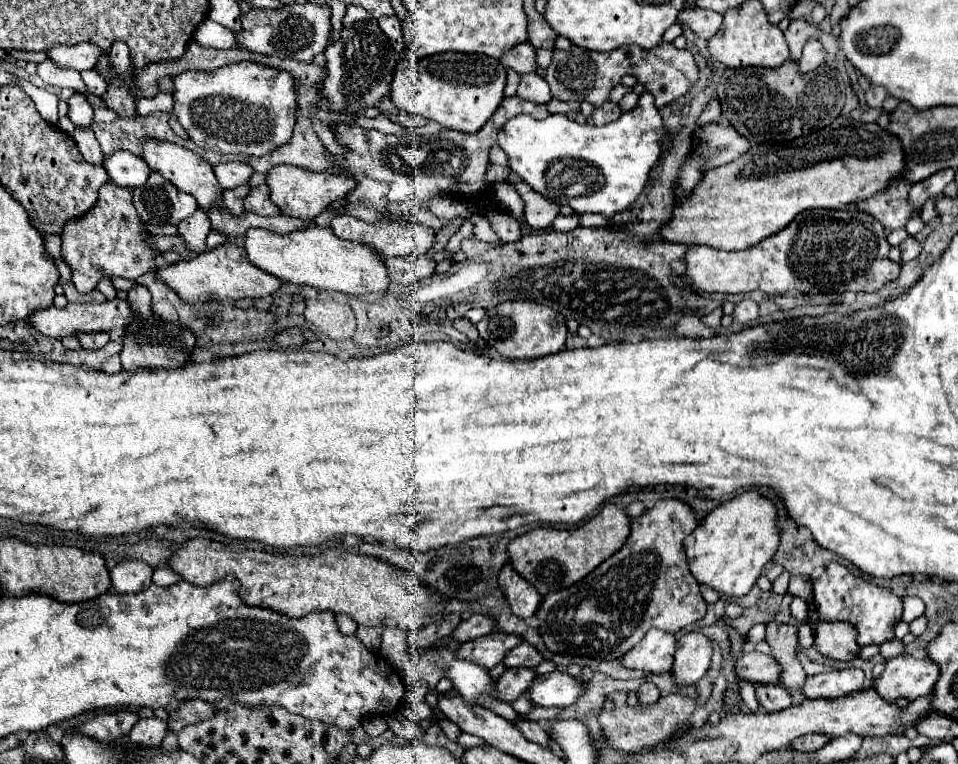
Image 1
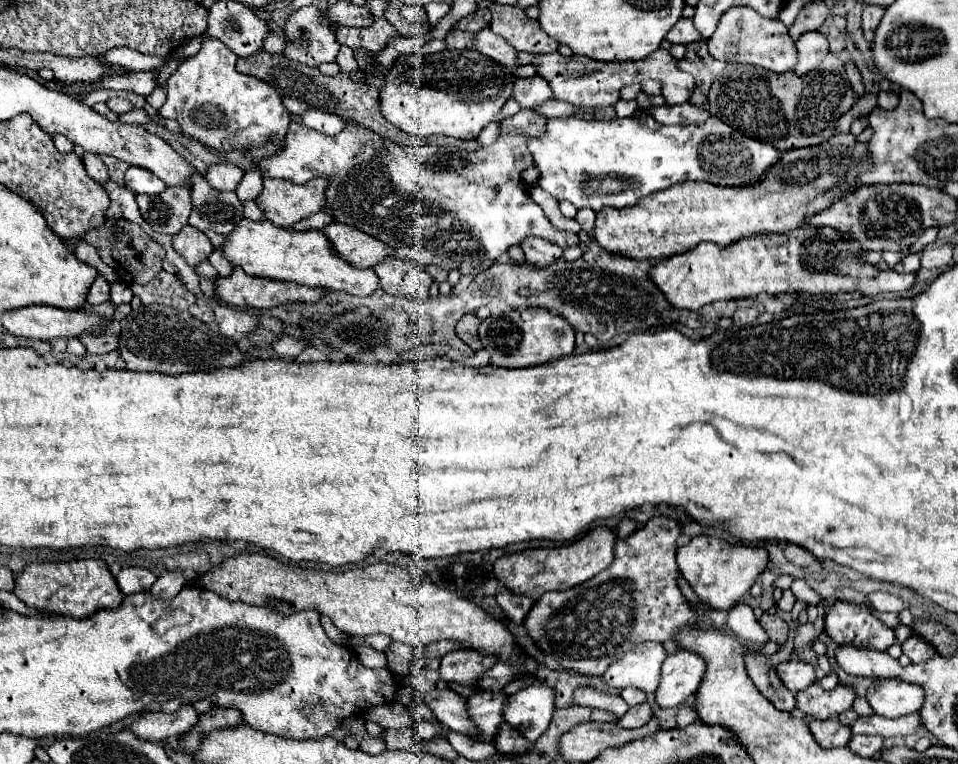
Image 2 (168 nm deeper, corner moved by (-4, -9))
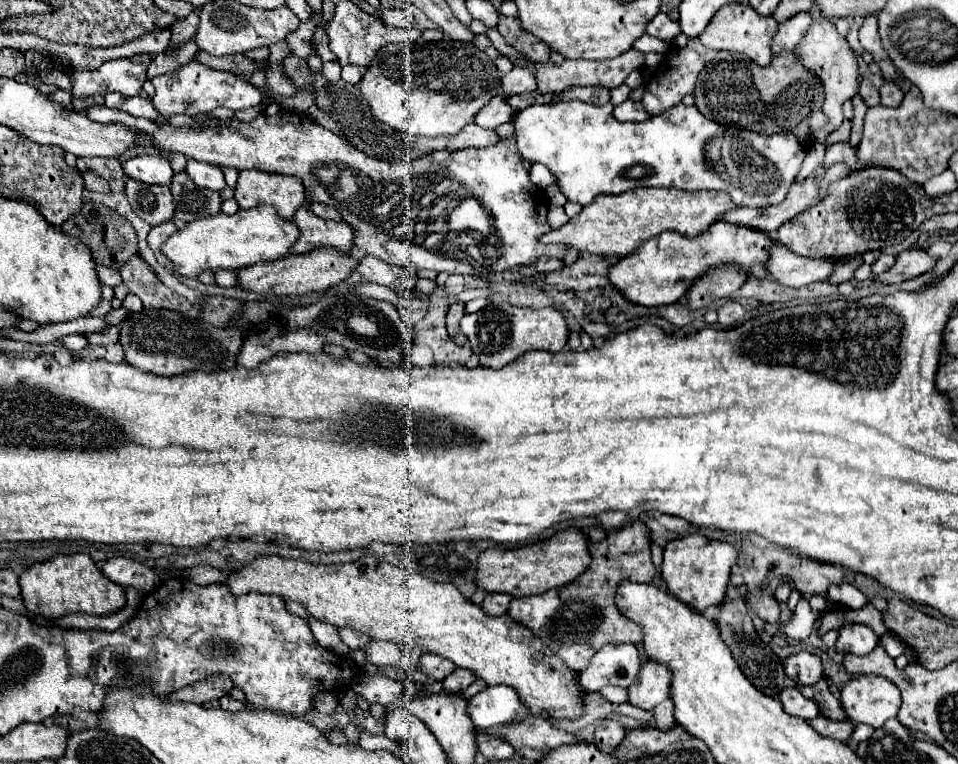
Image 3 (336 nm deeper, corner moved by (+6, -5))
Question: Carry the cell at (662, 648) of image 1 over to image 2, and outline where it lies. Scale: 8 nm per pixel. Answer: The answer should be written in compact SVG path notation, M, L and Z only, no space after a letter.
M642 643L638 649L632 649L622 659L614 661L614 665L610 665L610 669L604 673L604 681L618 689L638 687L646 693L656 691L666 657L668 653L662 645Z

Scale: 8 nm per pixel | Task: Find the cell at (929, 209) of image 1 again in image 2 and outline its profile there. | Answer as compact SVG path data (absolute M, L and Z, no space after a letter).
M930 227L930 229L926 229L916 242L910 247L910 253L918 253L922 252L926 245L930 245L930 243L934 243L936 241L936 237L938 237L938 227Z

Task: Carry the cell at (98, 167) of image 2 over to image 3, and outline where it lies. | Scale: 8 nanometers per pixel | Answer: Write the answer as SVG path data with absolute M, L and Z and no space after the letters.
M86 171L86 173L82 173L82 177L84 177L84 187L86 187L88 191L100 191L100 193L110 193L110 187L108 187L106 179L98 177L96 173L92 173L92 171Z

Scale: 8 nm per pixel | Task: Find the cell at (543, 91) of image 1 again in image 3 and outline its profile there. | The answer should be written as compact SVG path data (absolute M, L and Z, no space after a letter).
M512 69L502 79L502 91L514 95L514 93L526 93L536 91L536 77L528 69Z

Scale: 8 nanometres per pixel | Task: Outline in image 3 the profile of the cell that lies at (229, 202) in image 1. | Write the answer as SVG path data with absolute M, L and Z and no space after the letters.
M176 173L170 185L174 197L174 217L180 221L192 221L196 217L210 217L220 213L220 195L210 189L200 189L192 183L188 173Z

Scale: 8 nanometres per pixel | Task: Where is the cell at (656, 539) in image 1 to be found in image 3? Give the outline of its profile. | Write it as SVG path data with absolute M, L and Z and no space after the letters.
M632 523L618 531L608 531L606 539L590 543L592 563L590 567L576 577L576 581L550 589L534 597L518 597L510 603L508 615L514 621L526 625L536 637L540 637L552 651L568 663L572 671L582 671L588 665L592 653L608 643L640 643L640 629L618 613L612 593L616 585L624 579L636 583L650 583L656 569L650 559L650 531L644 523Z

